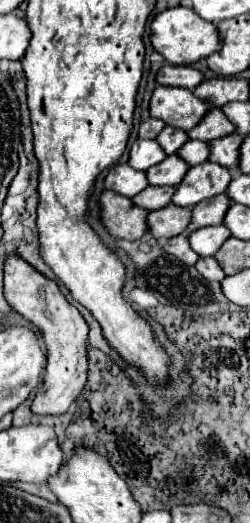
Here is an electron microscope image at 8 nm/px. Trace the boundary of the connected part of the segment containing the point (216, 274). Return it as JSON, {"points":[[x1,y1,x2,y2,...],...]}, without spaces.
{"points":[[210,256,210,258,200,258,200,260,196,262,196,268,198,268,198,272,200,272,204,278,208,278,208,280,218,280,218,282,222,282,222,278,226,276,224,270,218,266,218,260,214,260,212,256]]}

